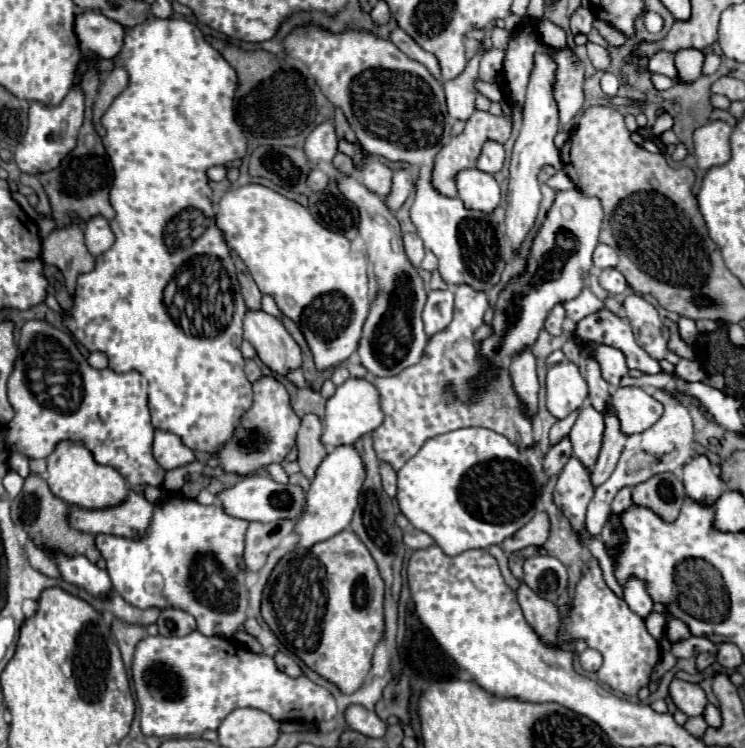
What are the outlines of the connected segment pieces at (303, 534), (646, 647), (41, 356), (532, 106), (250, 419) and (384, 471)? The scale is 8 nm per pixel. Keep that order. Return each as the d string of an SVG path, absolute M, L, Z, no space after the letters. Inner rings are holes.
M342 444L340 448L334 448L328 452L328 456L322 460L322 464L316 470L316 478L312 480L312 486L306 494L306 512L296 522L296 532L300 534L300 546L310 548L316 542L328 540L334 534L342 532L358 506L360 488L366 476L366 468L362 462L362 456L356 452L352 444Z
M590 558L584 566L582 578L576 586L576 598L570 616L562 624L558 638L560 642L584 638L590 648L596 648L604 658L602 668L598 670L598 678L612 690L622 692L626 696L636 696L638 690L648 684L648 674L660 658L658 642L648 634L644 620L636 616L624 600L614 596L614 592L606 586L598 562L594 558Z
M30 320L22 326L18 358L14 364L14 372L8 378L8 398L14 408L14 418L8 422L6 432L6 442L10 450L18 450L28 458L48 458L60 442L80 442L92 452L98 464L116 468L128 482L130 490L142 494L148 486L162 486L166 470L156 464L156 458L152 454L154 428L146 406L146 380L138 372L116 374L110 368L96 370L88 366L86 358L80 354L74 338L68 332L56 330L40 320Z
M538 54L534 62L534 72L530 76L528 92L526 92L526 106L524 106L524 124L520 136L514 144L512 158L510 158L510 184L506 194L506 232L512 238L512 246L518 248L528 230L534 226L538 206L540 206L540 186L538 186L538 172L544 166L554 166L562 170L564 164L560 160L560 150L554 146L554 136L558 128L558 108L552 98L554 86L554 70L556 64L548 54Z
M262 376L260 380L256 380L252 384L252 390L254 390L254 404L240 420L242 430L238 428L236 438L232 438L218 452L220 466L226 472L234 472L240 476L250 474L254 470L264 470L266 464L282 462L286 458L288 450L294 446L296 432L300 426L300 418L290 408L290 398L288 398L288 392L286 392L282 382L278 382L276 378ZM252 440L258 440L258 442L252 444Z
M380 462L380 478L382 478L384 492L390 498L394 498L396 496L396 470L388 462Z

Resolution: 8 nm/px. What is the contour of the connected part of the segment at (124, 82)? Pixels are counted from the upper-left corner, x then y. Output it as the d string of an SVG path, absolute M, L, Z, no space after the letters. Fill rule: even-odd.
M116 66L104 80L104 84L100 86L98 90L98 98L94 102L94 126L96 126L96 132L100 136L104 136L104 126L100 122L102 114L108 110L108 106L112 104L112 100L124 92L124 88L128 86L128 72L124 72L122 66Z

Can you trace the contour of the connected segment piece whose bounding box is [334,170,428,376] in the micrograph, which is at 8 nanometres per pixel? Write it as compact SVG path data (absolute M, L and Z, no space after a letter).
M340 170L334 172L334 180L340 188L340 194L346 200L350 200L360 212L360 236L366 244L372 272L378 284L378 294L372 300L370 314L366 318L364 332L358 344L358 358L364 364L364 368L374 376L396 376L398 372L416 364L422 358L424 346L428 342L422 324L422 308L426 304L422 278L418 276L416 268L406 260L400 224L394 218L394 214L386 208L382 198L368 192L364 184Z

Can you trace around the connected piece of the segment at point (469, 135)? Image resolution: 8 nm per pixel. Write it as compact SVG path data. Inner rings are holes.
M510 108L510 118L508 116L492 116L490 112L480 112L476 110L468 120L466 120L466 128L462 134L454 136L450 140L448 146L444 146L436 160L434 160L434 170L432 170L432 184L434 188L444 194L444 196L450 196L450 198L456 198L458 196L458 190L456 190L456 174L460 170L468 170L468 168L474 168L476 166L476 160L482 152L482 146L488 142L488 140L496 140L498 144L504 144L510 136L510 130L512 130L512 108Z

